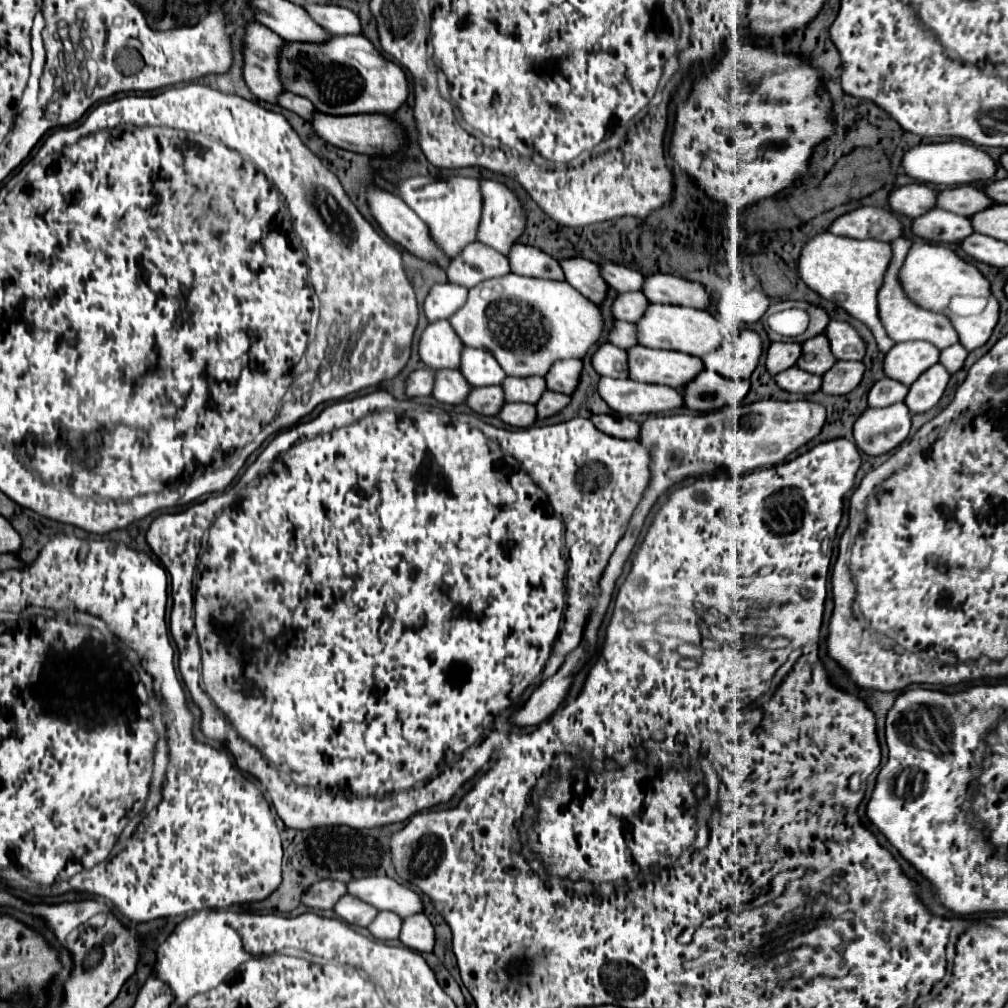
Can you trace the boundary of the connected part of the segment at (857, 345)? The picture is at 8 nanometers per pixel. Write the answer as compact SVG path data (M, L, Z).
M832 320L824 332L830 340L832 354L838 360L862 360L866 354L866 342L858 334L856 328L852 328L848 322Z

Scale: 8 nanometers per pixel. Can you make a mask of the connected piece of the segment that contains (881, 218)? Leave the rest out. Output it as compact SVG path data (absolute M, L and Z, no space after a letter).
M864 206L832 222L830 232L848 238L872 238L872 240L892 242L902 236L904 226L892 210Z

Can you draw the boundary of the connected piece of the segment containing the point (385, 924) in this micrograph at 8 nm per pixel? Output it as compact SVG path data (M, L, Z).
M380 912L378 918L368 926L368 930L378 940L396 940L402 930L402 918L394 912Z

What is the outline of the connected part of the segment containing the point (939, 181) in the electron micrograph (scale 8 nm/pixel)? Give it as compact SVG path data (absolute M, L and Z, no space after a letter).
M938 142L938 144L918 144L904 154L902 166L908 176L930 182L936 186L960 186L970 182L986 182L996 174L996 162L978 146L966 142Z

